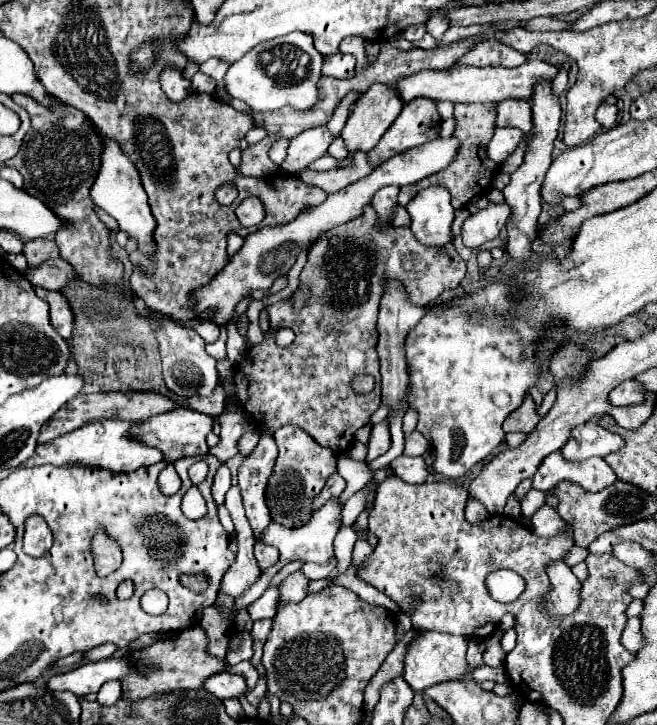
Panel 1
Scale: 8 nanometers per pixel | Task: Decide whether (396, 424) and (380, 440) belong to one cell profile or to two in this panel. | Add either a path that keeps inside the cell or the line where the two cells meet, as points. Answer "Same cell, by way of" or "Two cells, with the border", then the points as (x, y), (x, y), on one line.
Two cells, with the border (366, 461), (375, 460), (376, 458), (382, 456), (382, 454), (385, 454), (390, 449), (391, 434), (389, 431), (389, 420), (387, 419)

